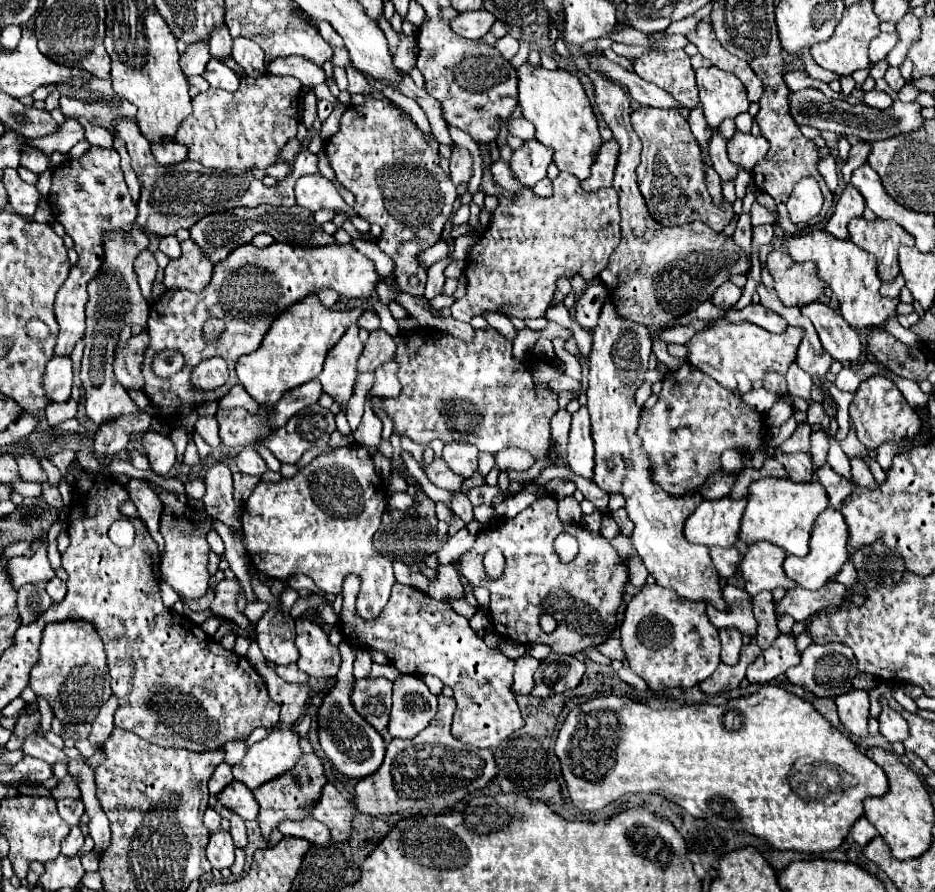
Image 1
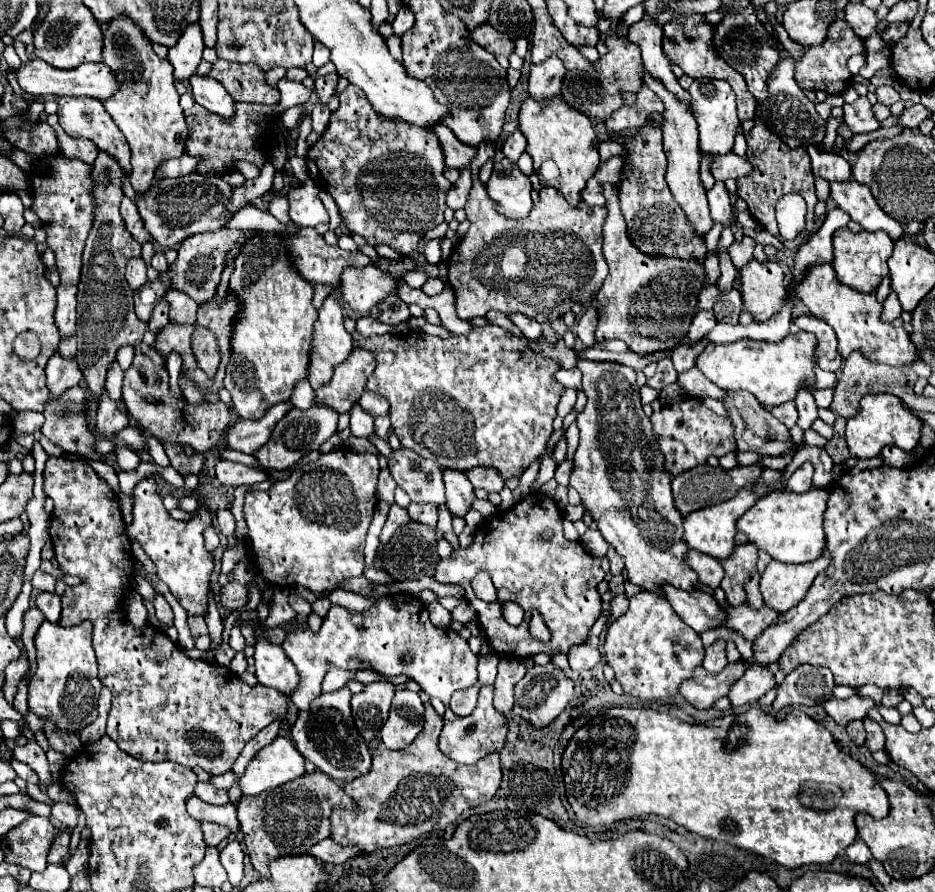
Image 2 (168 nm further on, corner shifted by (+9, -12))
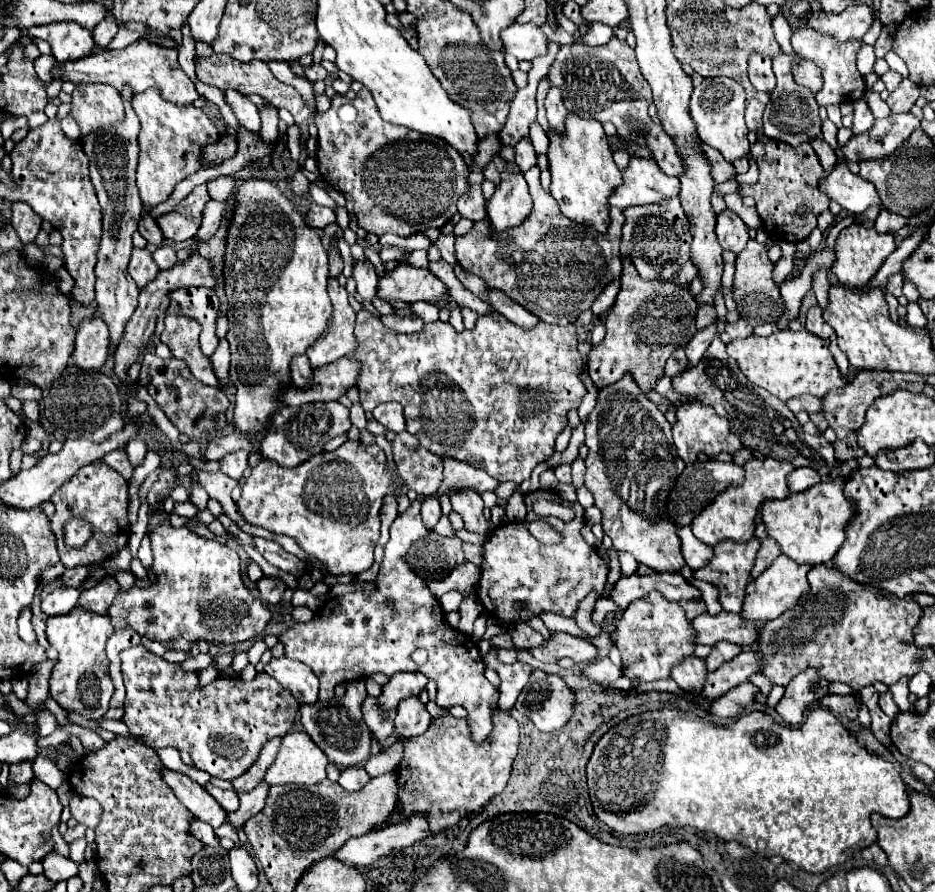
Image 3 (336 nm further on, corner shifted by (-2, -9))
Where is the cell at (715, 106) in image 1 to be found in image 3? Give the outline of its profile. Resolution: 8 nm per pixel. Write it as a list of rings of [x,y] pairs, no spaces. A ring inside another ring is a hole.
[[[705,78],[697,88],[691,92],[689,100],[689,114],[697,126],[697,134],[703,142],[717,148],[727,162],[735,162],[749,154],[749,140],[747,140],[747,124],[743,118],[745,112],[745,92],[731,78]]]

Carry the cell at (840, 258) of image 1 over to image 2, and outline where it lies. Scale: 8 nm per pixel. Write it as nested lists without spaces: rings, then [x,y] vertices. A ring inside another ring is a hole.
[[[818,263],[804,271],[802,279],[796,281],[794,289],[796,297],[804,301],[810,313],[822,321],[826,321],[838,339],[838,351],[842,357],[848,357],[854,349],[864,351],[872,361],[888,363],[888,365],[908,365],[918,359],[916,347],[910,341],[910,335],[904,327],[900,327],[900,335],[896,333],[892,323],[884,323],[880,319],[882,305],[876,301],[876,293],[862,293],[848,285],[842,285],[836,279],[836,271],[832,263]]]

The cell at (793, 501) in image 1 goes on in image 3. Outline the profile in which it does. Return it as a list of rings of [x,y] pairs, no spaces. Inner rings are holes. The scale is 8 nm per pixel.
[[[843,480],[819,482],[805,492],[789,494],[783,500],[767,500],[761,506],[761,518],[767,534],[775,538],[781,552],[797,564],[829,564],[845,540],[845,528],[855,516],[855,504],[843,494]]]

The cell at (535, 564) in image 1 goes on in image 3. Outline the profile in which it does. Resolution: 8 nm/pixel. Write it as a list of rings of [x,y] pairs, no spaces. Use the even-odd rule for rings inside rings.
[[[535,490],[525,494],[525,506],[527,506],[527,522],[509,522],[505,526],[499,526],[489,540],[483,546],[483,562],[481,562],[481,580],[479,580],[479,600],[485,606],[485,610],[493,612],[499,620],[511,624],[521,622],[525,616],[533,614],[539,616],[541,612],[553,612],[561,616],[573,616],[579,602],[591,592],[597,590],[603,594],[603,586],[607,580],[607,566],[605,562],[595,554],[595,550],[581,538],[579,530],[585,526],[585,508],[575,502],[575,520],[563,522],[559,518],[547,516],[543,518],[553,528],[557,528],[563,538],[555,546],[543,546],[539,540],[535,540],[527,524],[539,518],[533,512],[533,502],[537,498],[559,498],[551,490]],[[517,604],[525,604],[525,608],[519,612]]]

